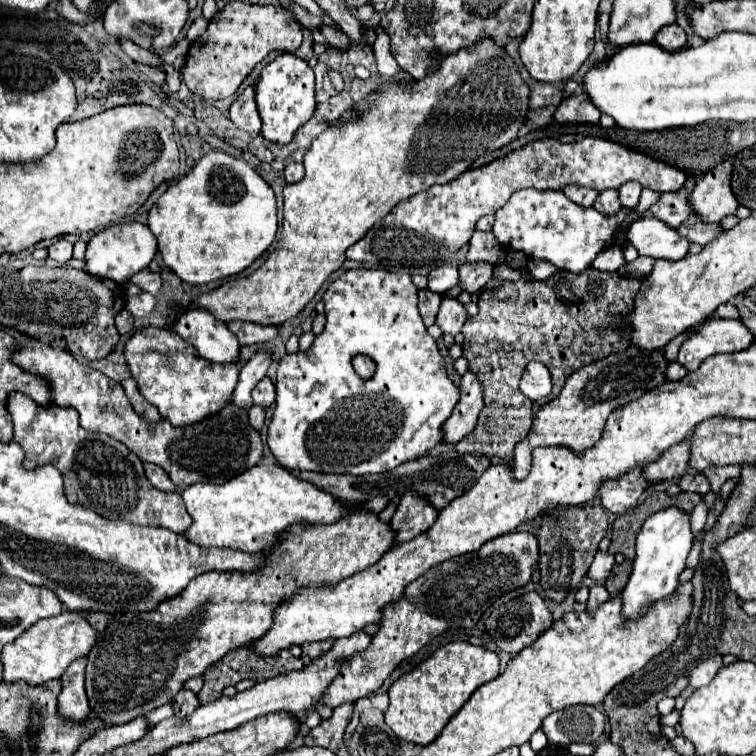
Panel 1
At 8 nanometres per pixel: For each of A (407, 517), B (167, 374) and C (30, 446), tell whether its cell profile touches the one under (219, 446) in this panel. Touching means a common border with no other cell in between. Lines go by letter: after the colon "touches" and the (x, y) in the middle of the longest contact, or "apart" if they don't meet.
A: apart
B: touches (196, 422)
C: touches (97, 431)

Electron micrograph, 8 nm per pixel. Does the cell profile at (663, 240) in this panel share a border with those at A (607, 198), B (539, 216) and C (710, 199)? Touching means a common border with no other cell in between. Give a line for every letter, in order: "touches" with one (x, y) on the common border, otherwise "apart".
A: apart
B: touches (633, 222)
C: apart

